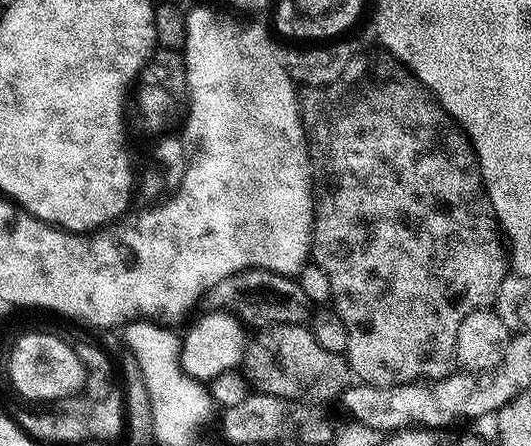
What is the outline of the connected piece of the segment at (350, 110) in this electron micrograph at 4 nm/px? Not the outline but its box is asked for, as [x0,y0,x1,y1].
[299,55,510,385]

